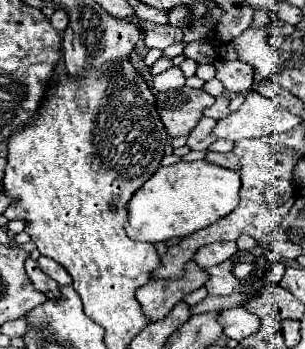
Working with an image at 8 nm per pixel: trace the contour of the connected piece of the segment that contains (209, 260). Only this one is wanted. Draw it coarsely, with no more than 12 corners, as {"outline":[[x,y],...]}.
{"outline":[[235,243],[197,249],[193,261],[205,269],[227,261]]}

